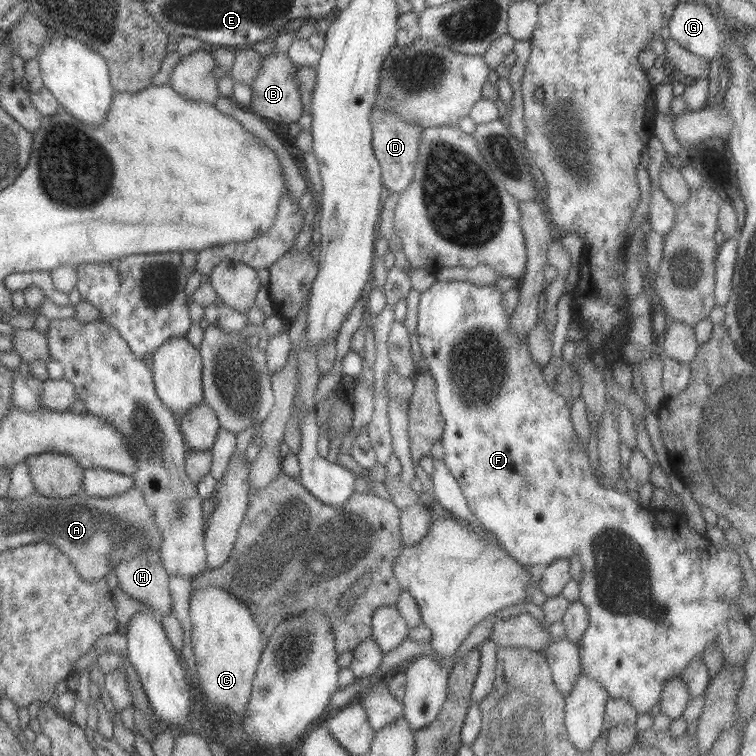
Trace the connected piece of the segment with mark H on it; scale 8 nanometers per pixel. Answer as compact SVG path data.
M158 551L140 552L130 560L123 560L113 567L117 586L146 605L159 618L171 613L167 573L161 565Z

